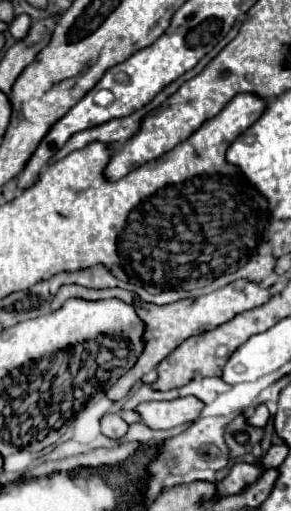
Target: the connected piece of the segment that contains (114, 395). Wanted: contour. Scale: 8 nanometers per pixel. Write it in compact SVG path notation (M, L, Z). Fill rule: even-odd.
M236 280L220 290L214 290L206 296L200 296L200 298L186 298L186 300L178 300L174 304L168 304L168 306L156 306L156 304L148 304L148 302L142 302L136 294L128 292L128 290L122 290L122 288L108 288L108 290L90 290L90 288L84 288L84 286L62 286L58 290L58 294L54 296L52 300L52 308L62 308L62 304L68 300L68 298L82 298L82 300L108 300L108 298L118 298L130 306L134 306L138 318L144 322L144 334L142 334L142 340L144 340L144 350L140 354L140 358L136 360L136 364L122 376L118 378L118 382L108 390L108 400L112 402L118 402L122 400L130 388L140 380L142 374L154 370L158 366L160 360L164 360L180 342L184 342L186 338L190 336L196 336L196 334L202 334L202 332L208 332L208 330L214 330L216 326L232 320L236 314L240 312L246 312L246 310L252 310L256 306L262 306L268 298L270 298L270 292L260 288L258 284L254 282L246 282L246 280Z

